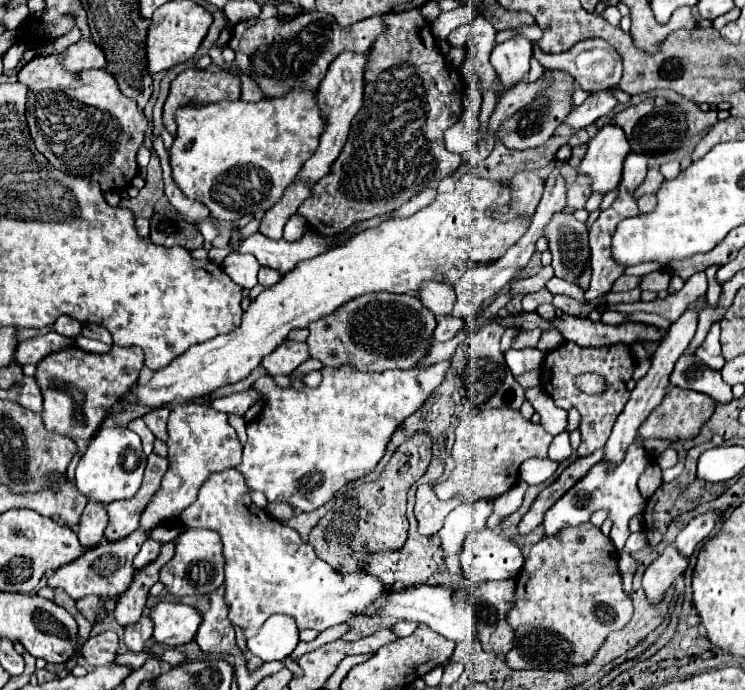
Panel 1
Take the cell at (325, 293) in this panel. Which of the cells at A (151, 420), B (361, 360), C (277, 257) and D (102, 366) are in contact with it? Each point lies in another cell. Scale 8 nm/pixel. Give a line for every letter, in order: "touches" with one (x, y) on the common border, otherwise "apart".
A: touches (159, 407)
B: touches (357, 297)
C: touches (308, 258)
D: touches (126, 393)

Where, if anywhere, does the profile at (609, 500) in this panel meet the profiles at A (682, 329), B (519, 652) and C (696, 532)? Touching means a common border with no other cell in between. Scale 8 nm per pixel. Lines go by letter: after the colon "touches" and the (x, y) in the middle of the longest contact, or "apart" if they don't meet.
A: touches (621, 461)
B: touches (566, 528)
C: apart

